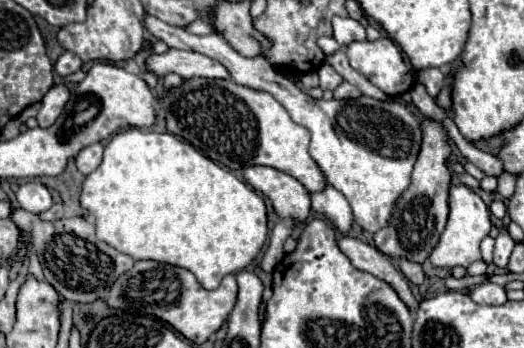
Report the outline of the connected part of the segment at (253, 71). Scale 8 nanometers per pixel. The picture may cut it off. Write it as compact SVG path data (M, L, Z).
M144 16L144 26L152 36L166 42L170 48L192 50L218 60L228 72L230 80L254 90L270 92L300 126L306 126L312 134L310 156L320 166L326 182L340 190L354 212L354 222L368 232L378 232L388 224L392 208L400 194L410 184L412 166L418 158L422 144L422 128L416 116L400 102L382 102L368 96L356 100L314 100L302 92L292 80L282 76L266 58L240 56L220 34L212 32L206 36L194 36L184 28L172 26L154 18Z

